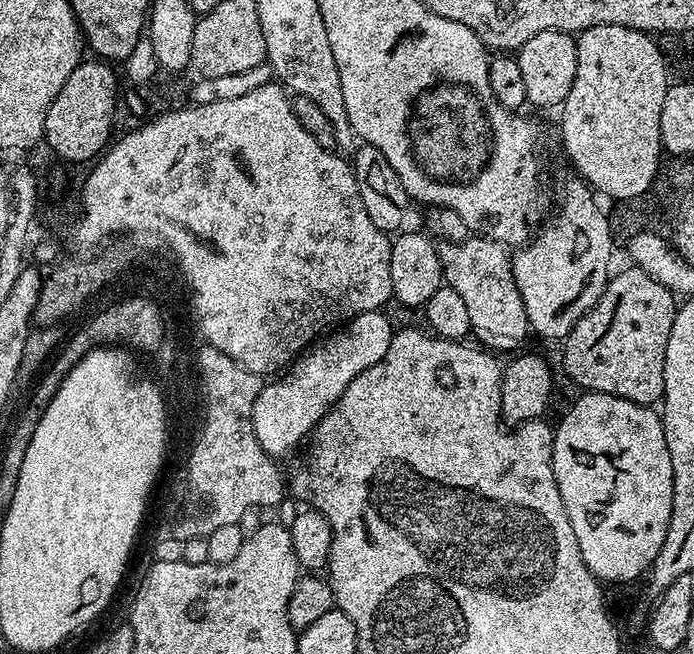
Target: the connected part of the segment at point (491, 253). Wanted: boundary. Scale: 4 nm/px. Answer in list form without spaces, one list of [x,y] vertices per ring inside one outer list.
[[[472,234],[463,244],[444,242],[439,245],[439,249],[444,284],[454,289],[462,298],[470,314],[472,332],[485,336],[493,344],[493,349],[512,348],[515,344],[522,343],[524,335],[529,335],[530,329],[526,310],[522,306],[522,294],[518,294],[505,245],[479,234]]]

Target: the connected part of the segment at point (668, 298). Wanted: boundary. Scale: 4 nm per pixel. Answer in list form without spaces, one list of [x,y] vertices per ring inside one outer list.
[[[628,266],[625,272],[620,272],[609,279],[608,285],[604,287],[604,292],[598,298],[598,302],[582,319],[580,319],[570,330],[570,334],[564,337],[562,347],[564,347],[564,372],[580,387],[584,392],[601,392],[602,394],[614,394],[618,398],[626,398],[635,404],[647,404],[656,406],[664,398],[664,363],[666,362],[666,342],[670,342],[670,326],[674,326],[676,309],[678,307],[677,297],[669,288],[662,286],[650,274],[646,274],[640,268]]]

